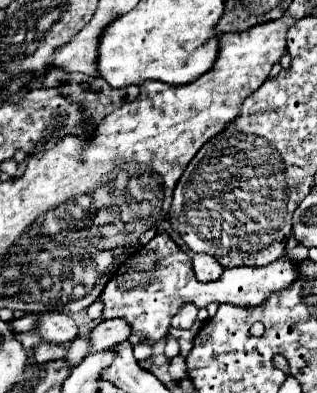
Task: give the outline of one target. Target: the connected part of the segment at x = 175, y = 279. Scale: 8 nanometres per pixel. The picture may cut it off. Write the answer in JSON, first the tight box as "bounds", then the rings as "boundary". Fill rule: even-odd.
{"bounds":[100,233,298,343],"boundary":[[[158,233],[148,245],[140,247],[126,263],[122,263],[118,273],[110,279],[106,291],[102,291],[100,295],[100,299],[104,301],[102,317],[126,319],[134,335],[144,335],[150,343],[156,343],[166,337],[172,317],[186,303],[192,303],[196,307],[206,307],[208,303],[258,307],[270,297],[270,293],[284,289],[284,285],[292,285],[294,277],[298,277],[298,267],[294,265],[294,261],[280,257],[266,267],[224,269],[222,281],[200,283],[194,277],[189,255],[180,251],[166,233]]]}

